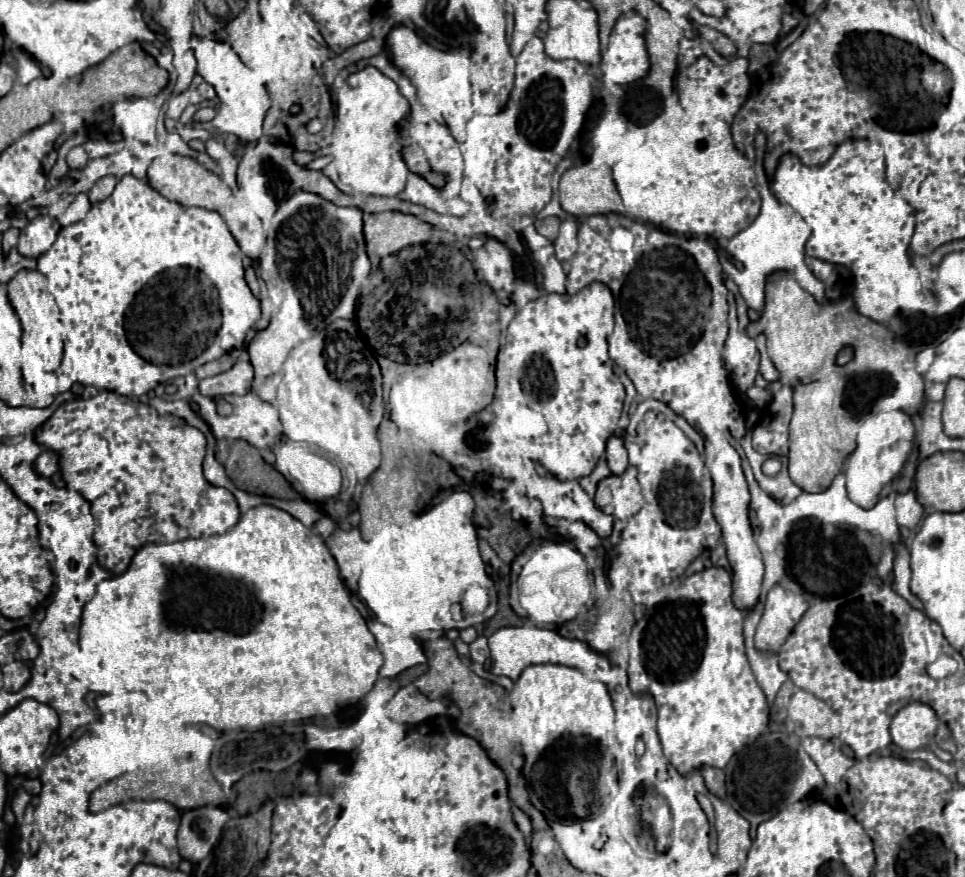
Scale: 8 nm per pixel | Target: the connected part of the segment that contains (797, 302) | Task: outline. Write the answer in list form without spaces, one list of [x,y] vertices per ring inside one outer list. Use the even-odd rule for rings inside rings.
[[[774,272],[766,278],[766,304],[764,310],[760,312],[760,318],[750,322],[746,330],[760,330],[760,334],[766,336],[766,348],[768,356],[774,362],[774,366],[780,370],[780,380],[794,384],[794,416],[790,422],[790,456],[788,456],[788,470],[790,478],[796,486],[800,486],[804,492],[822,492],[826,490],[834,476],[840,474],[842,464],[846,456],[856,448],[856,440],[850,432],[838,430],[836,424],[836,404],[840,400],[842,406],[842,394],[846,386],[846,378],[852,374],[862,374],[864,370],[868,372],[886,372],[892,374],[896,380],[896,394],[900,396],[900,410],[906,412],[908,416],[918,416],[922,412],[924,404],[924,380],[922,376],[914,370],[914,358],[908,354],[908,350],[896,350],[892,346],[892,338],[888,338],[888,330],[880,330],[874,320],[860,316],[854,300],[842,298],[836,302],[816,302],[812,294],[808,294],[794,278],[790,272]],[[840,346],[852,346],[854,348],[854,360],[848,362],[848,366],[836,366],[836,354]]]

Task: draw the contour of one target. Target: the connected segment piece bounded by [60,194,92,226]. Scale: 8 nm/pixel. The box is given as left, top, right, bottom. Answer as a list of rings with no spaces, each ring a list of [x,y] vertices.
[[[78,194],[74,198],[74,202],[68,206],[68,210],[64,212],[64,216],[60,218],[60,224],[62,226],[68,226],[72,222],[78,222],[80,218],[84,218],[84,214],[90,210],[90,200],[88,200],[88,194]]]

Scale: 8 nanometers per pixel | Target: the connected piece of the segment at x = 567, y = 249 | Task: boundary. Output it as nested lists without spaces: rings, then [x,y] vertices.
[[[570,218],[564,220],[560,226],[560,232],[558,232],[558,238],[554,240],[554,250],[556,250],[554,254],[560,262],[566,262],[576,254],[576,250],[578,250],[576,234],[578,234],[578,224]]]

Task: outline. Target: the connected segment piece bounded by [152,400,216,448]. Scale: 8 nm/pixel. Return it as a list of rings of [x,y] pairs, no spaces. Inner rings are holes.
[[[154,400],[152,402],[152,406],[156,406],[156,410],[160,412],[160,414],[176,414],[176,416],[180,416],[180,418],[184,418],[188,424],[192,424],[192,426],[196,426],[206,438],[208,438],[208,442],[210,442],[210,448],[216,444],[216,438],[214,438],[214,434],[210,432],[210,426],[198,416],[198,412],[194,412],[194,408],[192,408],[192,404],[188,402],[188,400],[174,400],[174,402],[166,402],[166,400]]]

